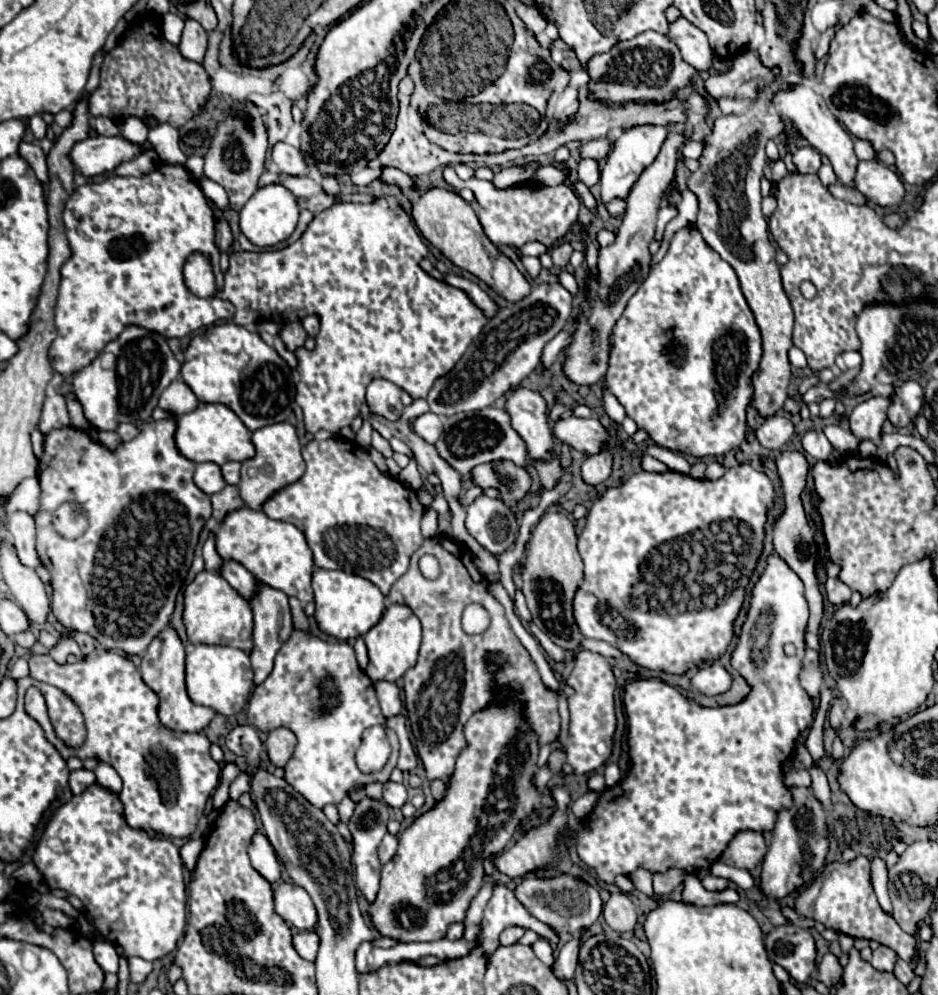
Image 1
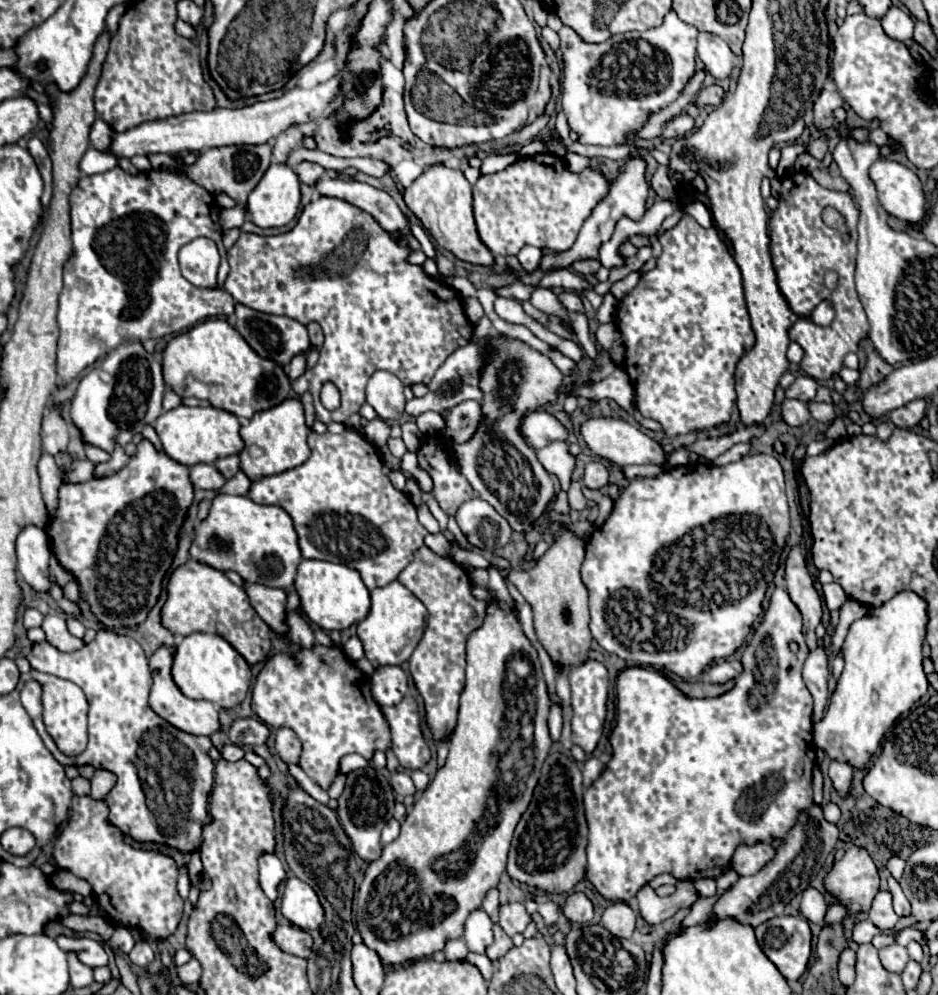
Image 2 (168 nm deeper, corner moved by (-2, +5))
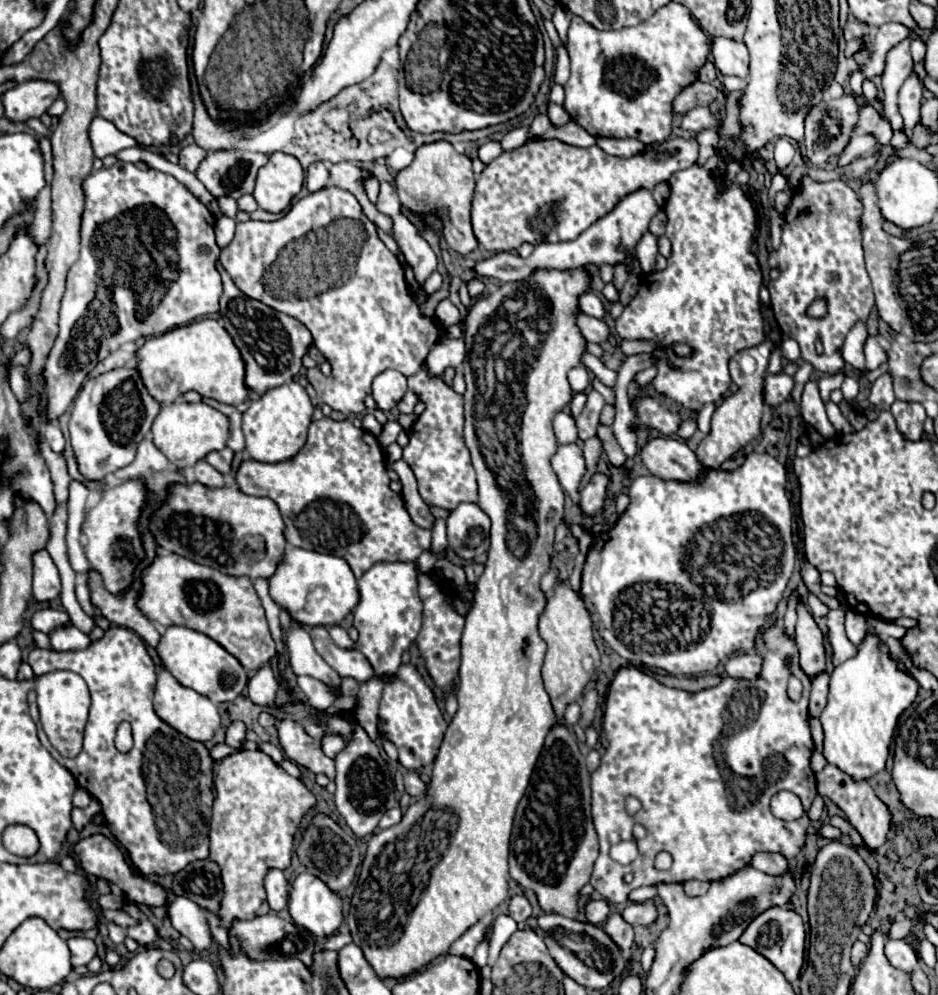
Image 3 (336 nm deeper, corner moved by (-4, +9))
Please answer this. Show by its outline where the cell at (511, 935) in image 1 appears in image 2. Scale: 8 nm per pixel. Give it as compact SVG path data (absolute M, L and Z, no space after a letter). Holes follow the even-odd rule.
M511 902L501 906L499 910L499 926L509 934L517 934L523 932L527 928L527 924L531 922L531 916L527 914L527 908L523 902Z

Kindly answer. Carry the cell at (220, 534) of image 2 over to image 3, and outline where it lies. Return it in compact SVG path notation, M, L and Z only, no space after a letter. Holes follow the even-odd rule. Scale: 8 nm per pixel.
M199 482L191 484L191 486L173 486L167 504L161 506L151 520L151 530L155 534L155 540L159 542L159 546L163 550L175 552L179 556L185 556L197 564L205 564L211 566L223 574L231 574L231 576L247 576L251 580L265 578L269 580L275 572L277 566L283 560L285 548L287 548L287 540L285 540L285 522L283 516L277 508L277 504L273 500L267 498L255 498L255 496L247 496L237 488L207 488Z

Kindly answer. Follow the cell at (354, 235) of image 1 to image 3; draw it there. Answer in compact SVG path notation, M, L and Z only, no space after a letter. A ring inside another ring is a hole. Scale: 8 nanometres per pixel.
M327 186L301 198L277 222L239 222L235 238L223 248L221 264L243 294L271 306L277 312L297 318L311 330L315 346L331 364L332 370L327 378L315 369L307 369L305 376L319 398L331 406L331 410L343 412L345 416L361 414L365 410L363 400L371 394L371 382L381 370L393 368L403 376L417 374L423 368L427 354L443 334L435 318L421 314L419 304L407 288L403 266L381 242L377 226L365 216L357 198L337 186Z

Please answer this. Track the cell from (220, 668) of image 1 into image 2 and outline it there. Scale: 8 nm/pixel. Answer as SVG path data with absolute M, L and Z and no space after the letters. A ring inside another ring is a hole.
M189 634L173 652L171 676L179 690L193 700L209 700L221 708L233 708L247 696L251 684L251 670L245 658L217 634Z

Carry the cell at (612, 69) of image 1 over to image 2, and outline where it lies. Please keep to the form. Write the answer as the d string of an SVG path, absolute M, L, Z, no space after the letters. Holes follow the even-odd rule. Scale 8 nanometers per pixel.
M673 10L667 12L661 26L645 32L623 32L611 36L601 44L583 42L577 32L569 26L559 30L561 36L561 54L563 54L563 80L561 80L561 108L567 114L571 130L579 134L581 144L599 144L599 146L617 146L627 140L633 140L635 134L645 126L651 114L657 114L661 108L677 100L679 92L685 88L689 78L695 74L697 58L697 34L699 30L691 24L685 24Z

